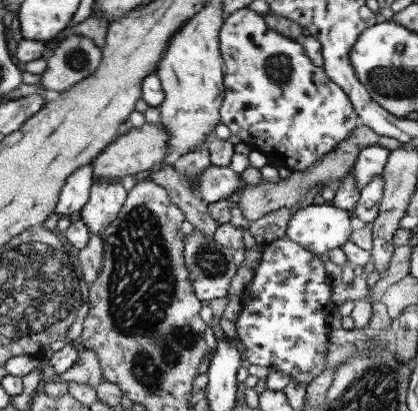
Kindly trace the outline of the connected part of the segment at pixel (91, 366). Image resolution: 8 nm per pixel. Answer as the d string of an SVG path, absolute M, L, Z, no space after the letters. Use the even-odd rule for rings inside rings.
M82 349L78 363L68 373L55 374L52 381L88 383L96 388L102 385L106 381L106 377L98 351Z

